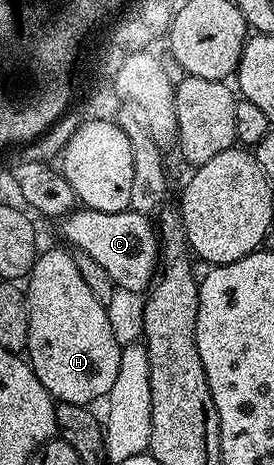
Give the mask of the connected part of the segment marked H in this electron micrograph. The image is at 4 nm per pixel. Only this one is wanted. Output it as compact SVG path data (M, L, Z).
M50 249L47 253L46 250L39 252L34 258L34 266L30 268L25 278L28 343L24 353L36 379L40 379L40 383L49 391L55 402L89 406L97 397L105 398L110 392L110 388L116 381L117 368L120 367L123 346L118 343L116 335L113 334L106 314L106 306L100 303L100 299L96 299L96 295L92 295L88 283L84 283L84 278L80 275L80 267L76 267L74 262L73 252L62 249Z

